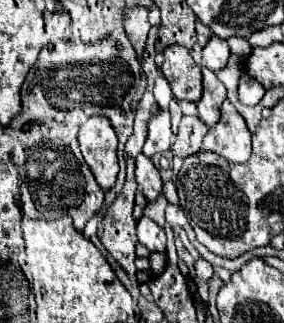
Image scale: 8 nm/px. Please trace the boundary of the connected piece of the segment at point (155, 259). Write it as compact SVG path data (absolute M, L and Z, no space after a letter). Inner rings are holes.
M154 252L150 254L149 261L151 264L151 272L153 275L160 275L166 266L167 257L165 253Z

